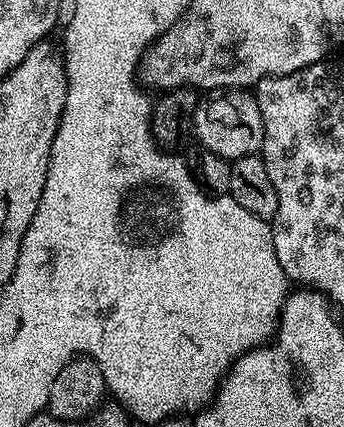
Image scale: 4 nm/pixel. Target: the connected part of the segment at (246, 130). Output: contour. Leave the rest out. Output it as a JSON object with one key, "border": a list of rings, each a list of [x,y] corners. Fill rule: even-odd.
{"border":[[[244,88],[234,90],[221,90],[207,95],[208,98],[199,103],[196,107],[196,115],[192,117],[192,128],[194,138],[197,138],[199,145],[205,150],[214,152],[226,159],[241,158],[251,154],[260,154],[264,144],[264,125],[262,124],[262,112],[256,103],[255,93]]]}

